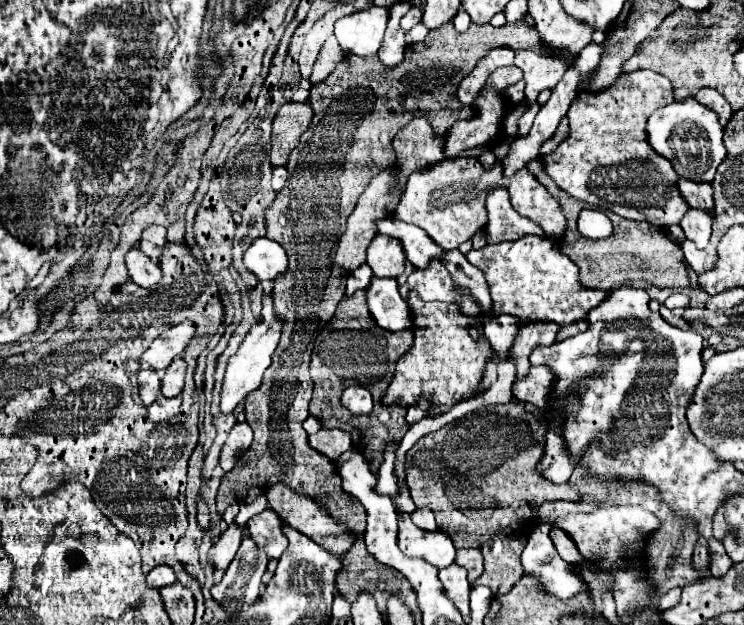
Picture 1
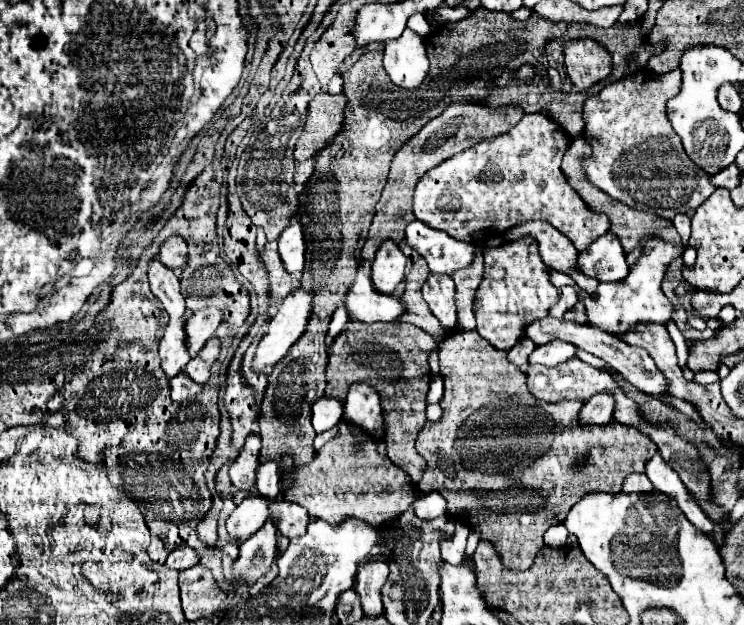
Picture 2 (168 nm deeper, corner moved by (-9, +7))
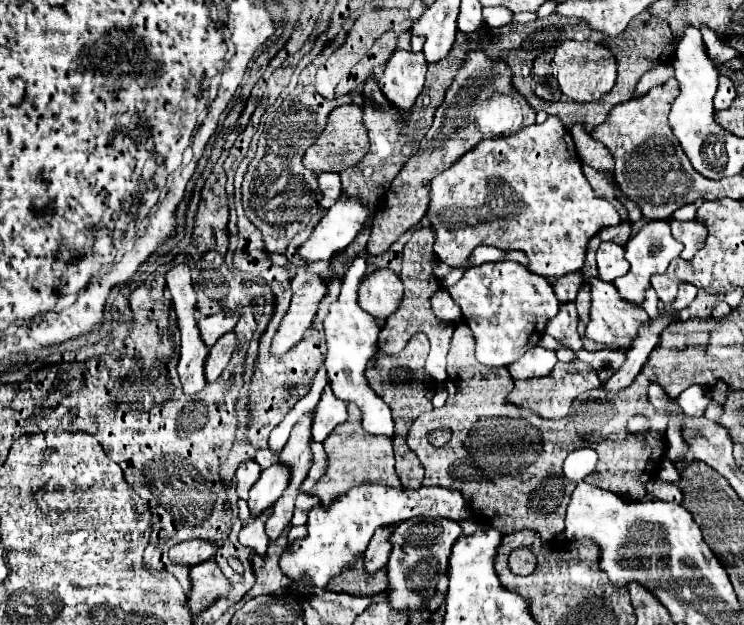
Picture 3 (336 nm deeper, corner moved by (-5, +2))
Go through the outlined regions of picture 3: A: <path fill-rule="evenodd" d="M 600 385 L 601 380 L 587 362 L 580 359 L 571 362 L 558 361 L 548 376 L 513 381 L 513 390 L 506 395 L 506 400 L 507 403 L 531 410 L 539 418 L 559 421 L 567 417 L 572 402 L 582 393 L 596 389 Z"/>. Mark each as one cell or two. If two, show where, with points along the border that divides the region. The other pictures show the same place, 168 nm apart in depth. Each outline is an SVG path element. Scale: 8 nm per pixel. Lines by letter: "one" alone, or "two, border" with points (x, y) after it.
A: one

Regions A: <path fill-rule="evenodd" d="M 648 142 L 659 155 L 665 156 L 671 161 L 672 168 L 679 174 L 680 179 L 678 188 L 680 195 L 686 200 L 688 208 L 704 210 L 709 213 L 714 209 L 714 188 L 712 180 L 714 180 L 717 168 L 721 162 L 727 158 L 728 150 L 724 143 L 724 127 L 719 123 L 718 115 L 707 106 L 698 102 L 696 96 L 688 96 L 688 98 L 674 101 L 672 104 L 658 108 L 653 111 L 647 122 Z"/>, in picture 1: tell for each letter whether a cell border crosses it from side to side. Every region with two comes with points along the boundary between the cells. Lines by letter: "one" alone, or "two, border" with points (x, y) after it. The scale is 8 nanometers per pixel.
A: two, border (680, 178), (687, 177), (695, 181), (709, 181), (711, 183)

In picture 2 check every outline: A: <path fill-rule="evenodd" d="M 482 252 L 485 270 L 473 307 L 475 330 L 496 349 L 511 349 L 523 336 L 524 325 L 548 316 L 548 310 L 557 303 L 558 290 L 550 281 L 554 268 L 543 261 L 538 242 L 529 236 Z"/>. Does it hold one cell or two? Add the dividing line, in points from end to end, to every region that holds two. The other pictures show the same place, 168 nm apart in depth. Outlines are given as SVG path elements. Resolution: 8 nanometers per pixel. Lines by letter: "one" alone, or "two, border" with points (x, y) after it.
A: one

